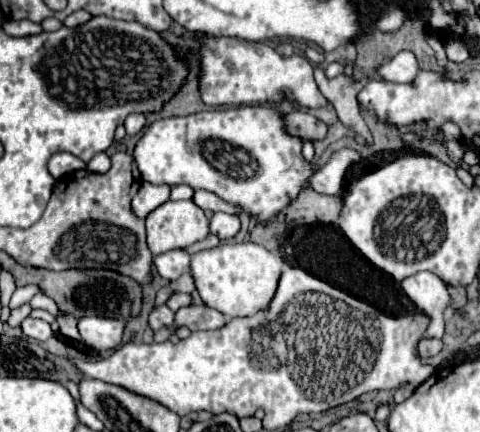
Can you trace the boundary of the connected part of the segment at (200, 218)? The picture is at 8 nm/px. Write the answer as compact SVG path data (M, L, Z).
M165 201L147 215L147 245L153 255L185 249L209 233L209 219L193 201Z

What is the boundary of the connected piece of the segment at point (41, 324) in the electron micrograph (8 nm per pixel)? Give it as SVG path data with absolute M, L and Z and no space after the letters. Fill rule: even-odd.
M27 317L27 319L23 321L21 329L23 329L23 333L25 333L27 337L33 337L33 339L37 339L37 341L47 341L49 337L53 337L53 331L51 331L49 323L47 323L47 321L41 321L41 319L31 319L31 317Z

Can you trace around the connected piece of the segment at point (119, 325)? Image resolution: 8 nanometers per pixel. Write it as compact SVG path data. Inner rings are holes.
M83 317L79 319L79 333L87 347L95 351L115 349L121 343L125 329L123 319L109 319L109 317Z

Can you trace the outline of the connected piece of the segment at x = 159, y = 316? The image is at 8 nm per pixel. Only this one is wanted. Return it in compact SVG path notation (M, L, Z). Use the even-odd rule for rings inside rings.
M165 305L163 307L153 307L153 311L149 313L149 327L153 331L157 331L163 325L171 327L171 323L173 323L173 311L169 307L165 307Z

